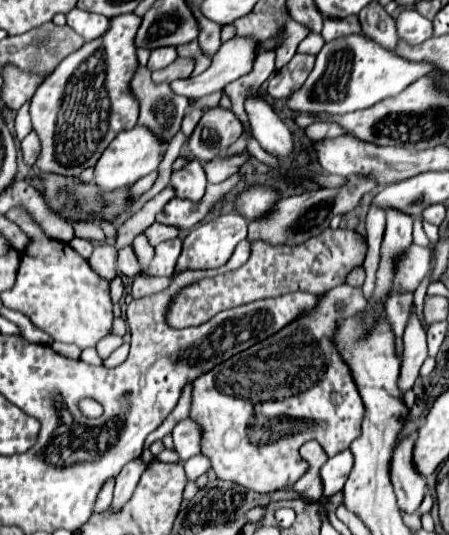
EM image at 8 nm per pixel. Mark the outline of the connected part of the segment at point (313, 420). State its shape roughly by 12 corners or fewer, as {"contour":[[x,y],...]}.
{"contour":[[324,293],[194,379],[190,419],[220,479],[258,493],[360,435],[332,333],[366,299]]}

